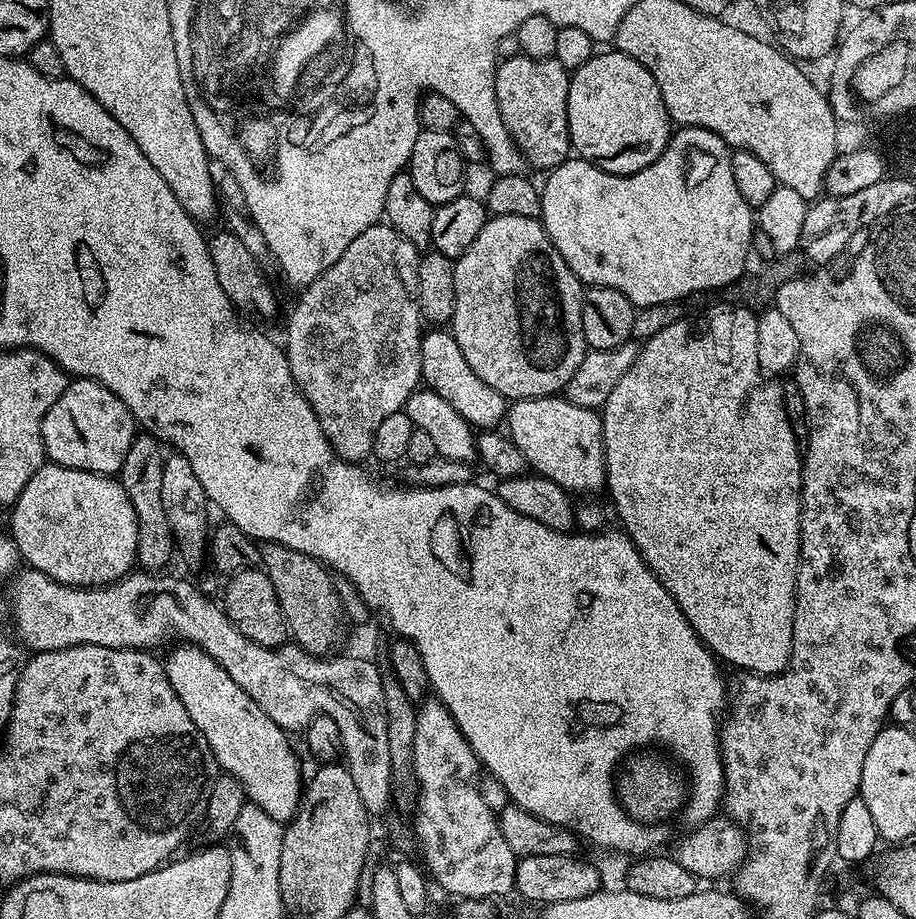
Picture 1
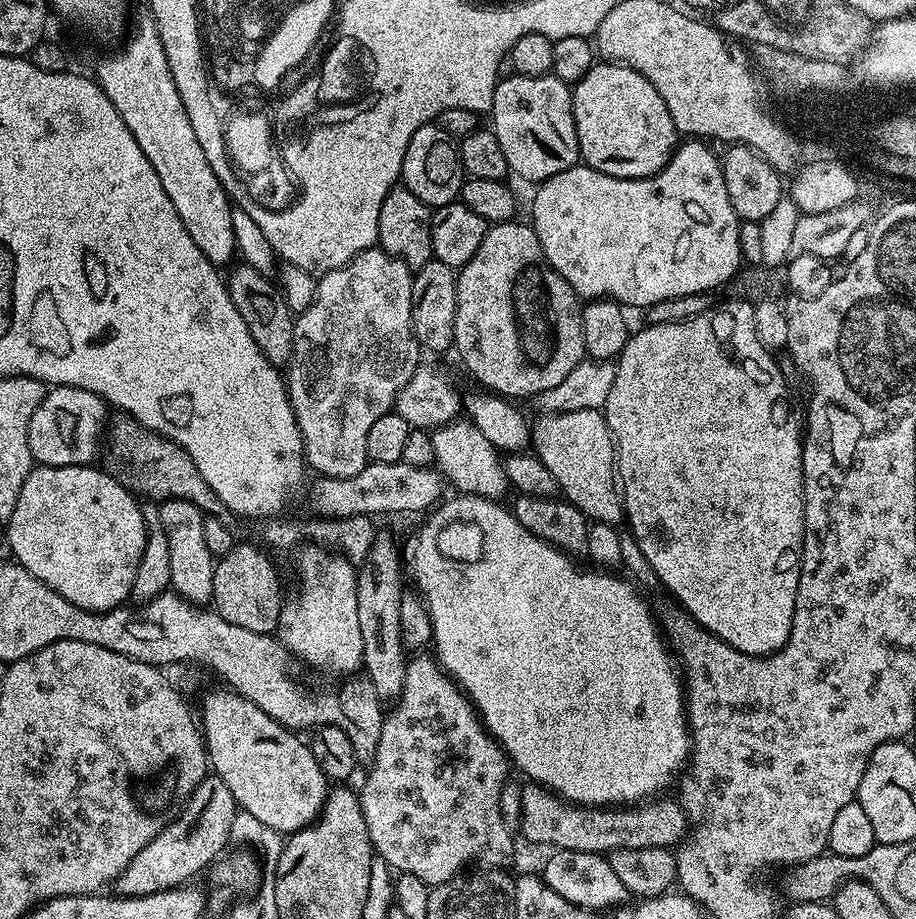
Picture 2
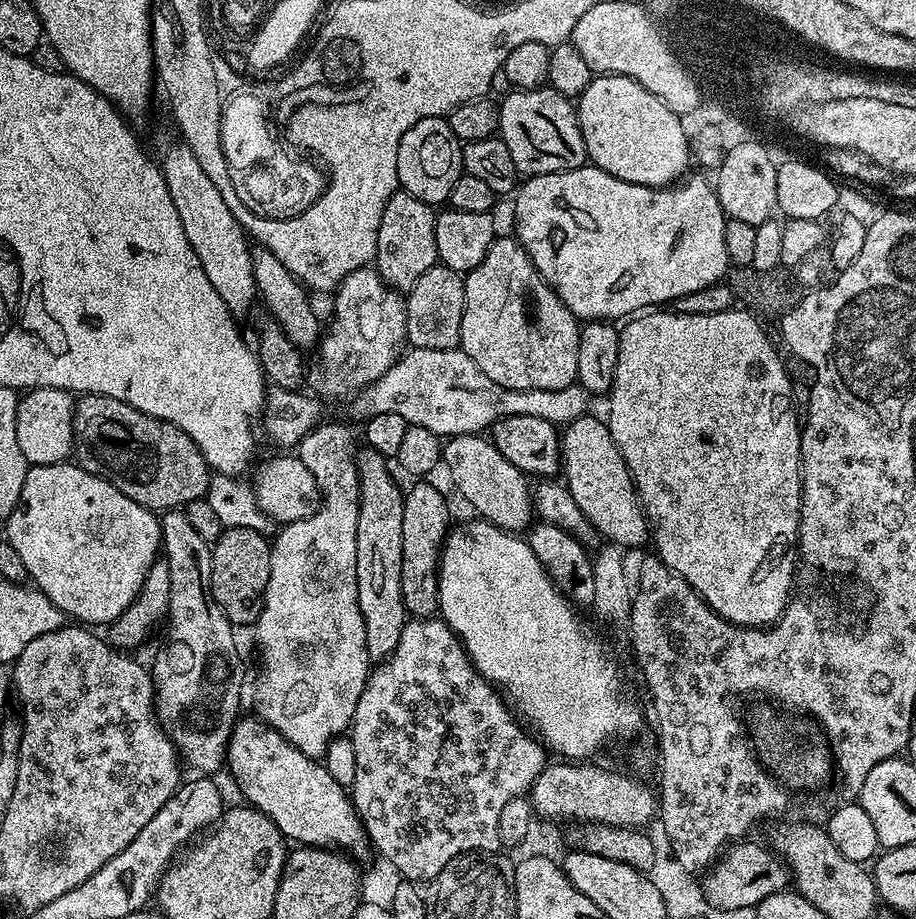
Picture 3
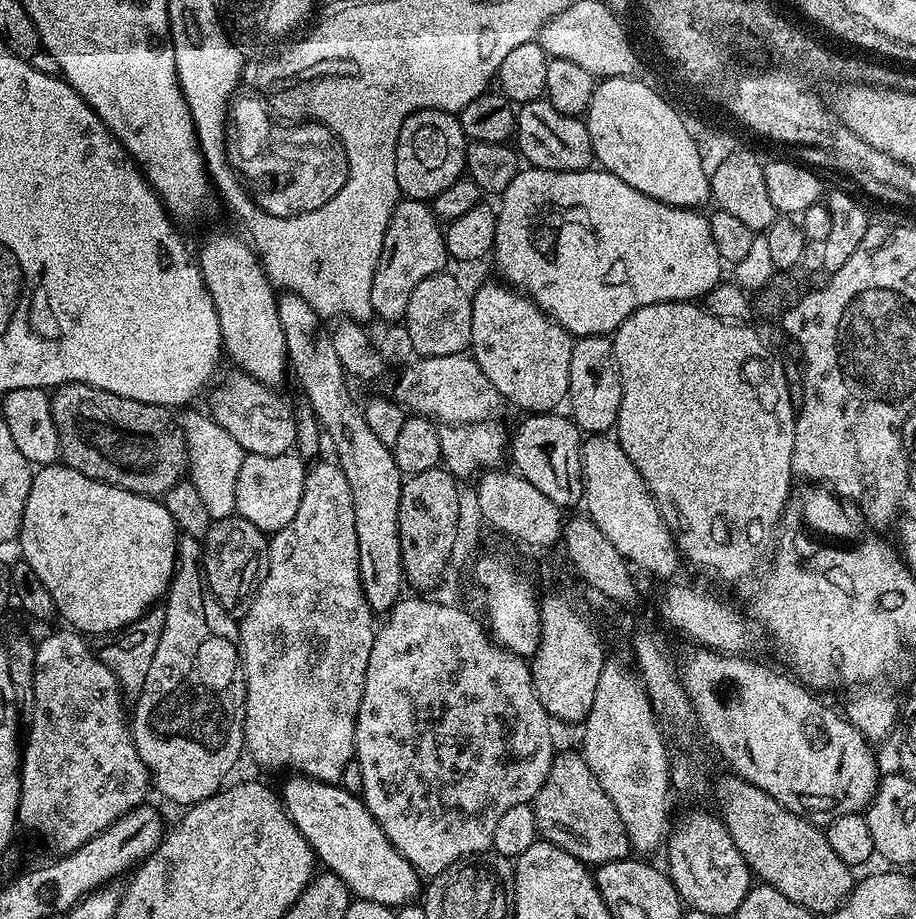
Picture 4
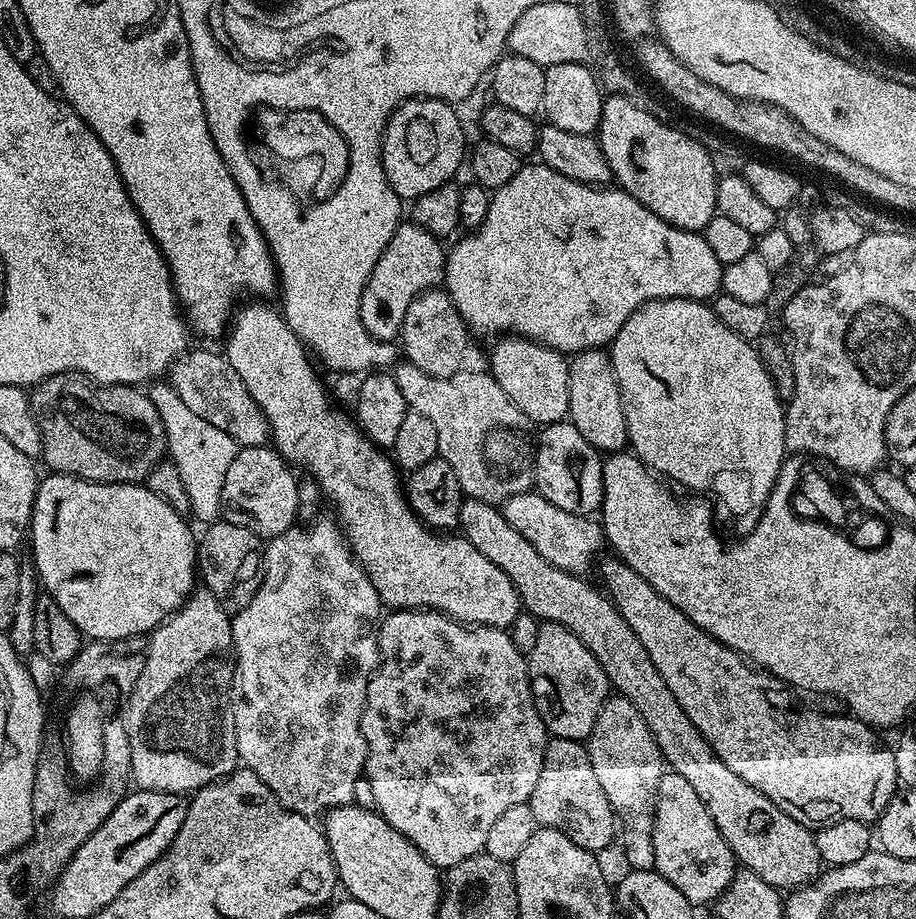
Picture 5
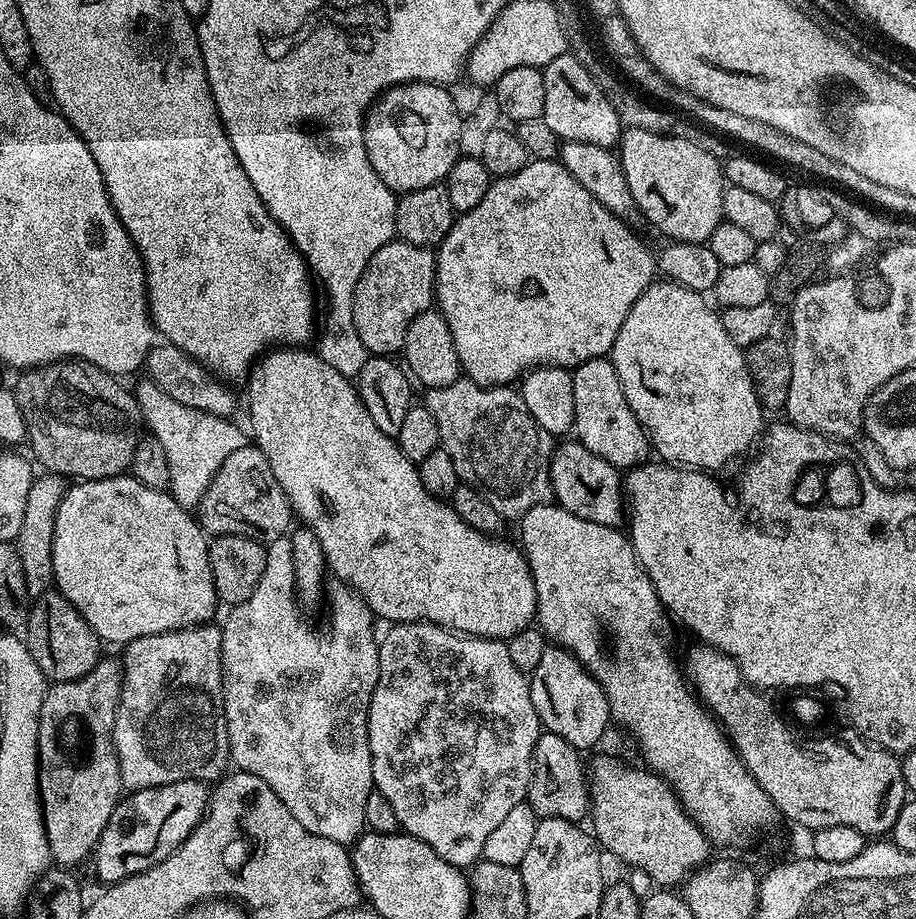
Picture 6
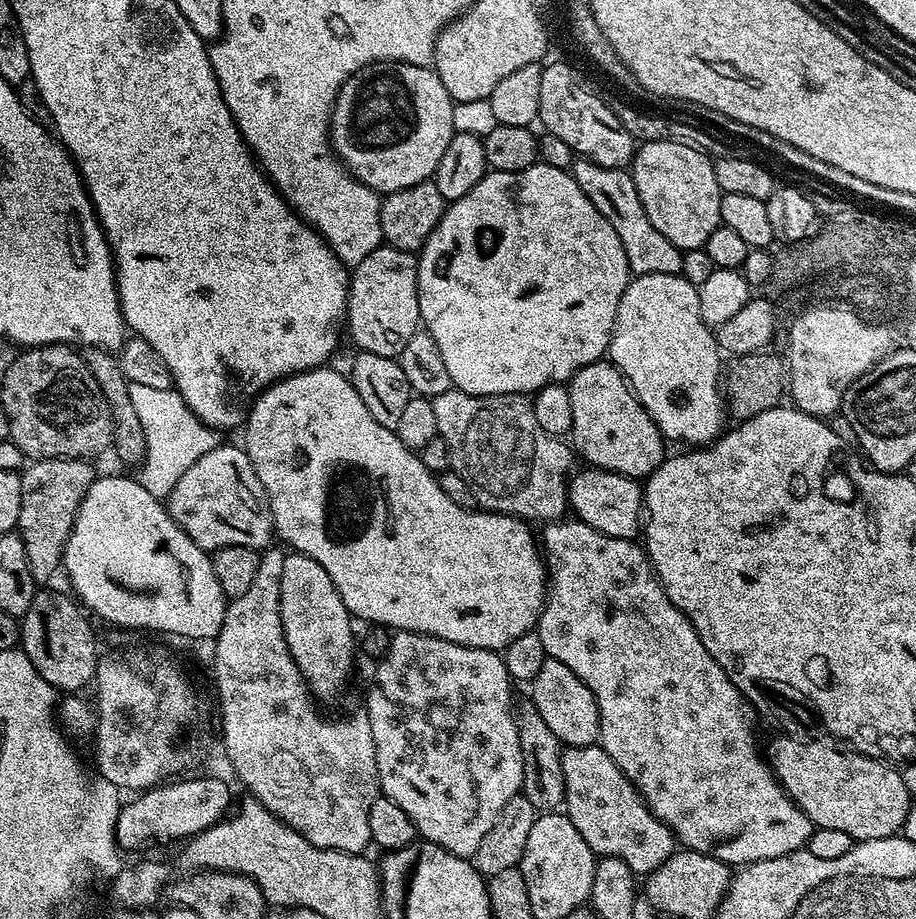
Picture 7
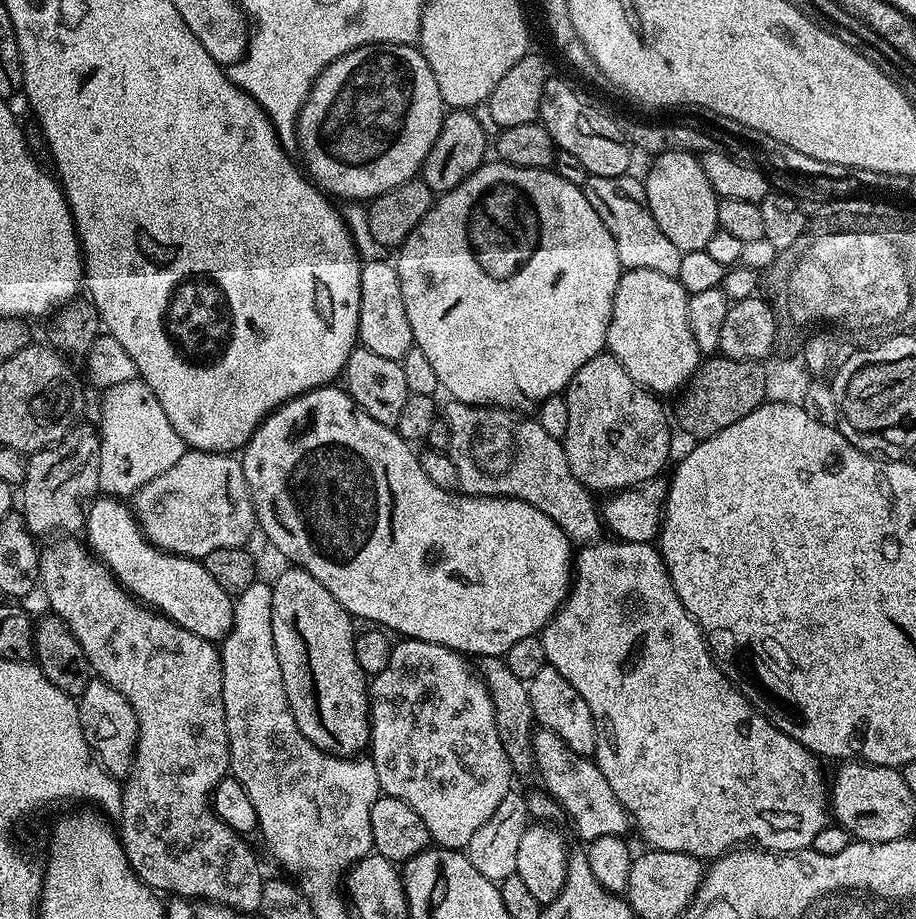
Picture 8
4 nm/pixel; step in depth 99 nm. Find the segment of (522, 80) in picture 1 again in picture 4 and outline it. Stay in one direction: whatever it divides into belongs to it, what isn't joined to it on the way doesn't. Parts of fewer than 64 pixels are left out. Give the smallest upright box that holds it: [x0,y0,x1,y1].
[514,98,594,172]

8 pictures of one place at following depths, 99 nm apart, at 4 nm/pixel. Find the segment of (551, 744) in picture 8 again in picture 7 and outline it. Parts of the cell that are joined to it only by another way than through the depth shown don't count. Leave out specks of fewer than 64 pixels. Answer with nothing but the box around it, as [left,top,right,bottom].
[560,744,677,874]

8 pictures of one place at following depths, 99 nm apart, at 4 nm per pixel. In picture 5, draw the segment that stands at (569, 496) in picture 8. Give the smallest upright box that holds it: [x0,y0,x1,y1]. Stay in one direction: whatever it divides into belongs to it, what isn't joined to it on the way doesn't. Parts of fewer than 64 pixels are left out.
[394,362,534,505]

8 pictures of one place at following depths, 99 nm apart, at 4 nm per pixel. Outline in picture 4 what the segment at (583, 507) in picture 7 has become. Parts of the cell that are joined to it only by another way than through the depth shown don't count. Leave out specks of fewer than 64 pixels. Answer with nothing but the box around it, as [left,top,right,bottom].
[510,414,584,510]

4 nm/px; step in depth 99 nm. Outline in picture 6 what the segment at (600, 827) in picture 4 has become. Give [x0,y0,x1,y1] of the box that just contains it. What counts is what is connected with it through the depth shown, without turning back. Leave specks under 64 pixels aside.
[526,731,590,822]

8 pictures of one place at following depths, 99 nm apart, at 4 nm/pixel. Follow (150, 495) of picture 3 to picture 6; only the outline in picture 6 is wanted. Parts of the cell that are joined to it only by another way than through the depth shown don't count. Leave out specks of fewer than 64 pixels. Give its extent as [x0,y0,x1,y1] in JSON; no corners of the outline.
[14,360,142,480]

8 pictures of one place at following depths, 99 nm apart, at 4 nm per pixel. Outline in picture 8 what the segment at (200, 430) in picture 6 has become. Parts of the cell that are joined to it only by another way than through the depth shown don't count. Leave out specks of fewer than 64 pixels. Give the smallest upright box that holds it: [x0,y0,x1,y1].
[98,378,186,498]

